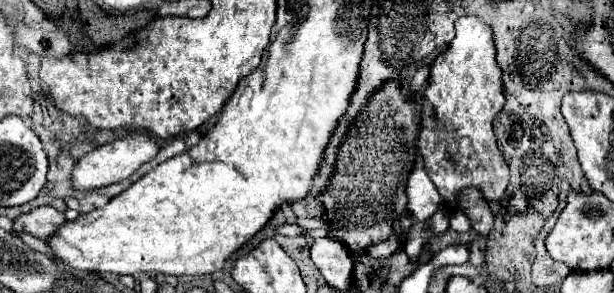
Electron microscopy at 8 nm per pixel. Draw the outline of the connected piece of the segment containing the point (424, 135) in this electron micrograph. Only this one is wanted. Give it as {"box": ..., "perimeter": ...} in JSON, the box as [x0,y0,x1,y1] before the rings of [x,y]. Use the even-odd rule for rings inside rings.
{"box":[418,16,510,208],"perimeter":[[[462,16],[456,20],[456,38],[450,44],[448,52],[438,56],[430,68],[428,86],[422,92],[422,122],[418,132],[418,152],[424,156],[426,172],[434,186],[438,188],[446,208],[458,208],[458,194],[464,188],[478,188],[486,202],[500,200],[510,174],[508,164],[498,150],[496,136],[492,132],[492,120],[504,106],[504,92],[502,92],[502,70],[496,62],[496,46],[492,40],[492,30],[476,16]]]}

